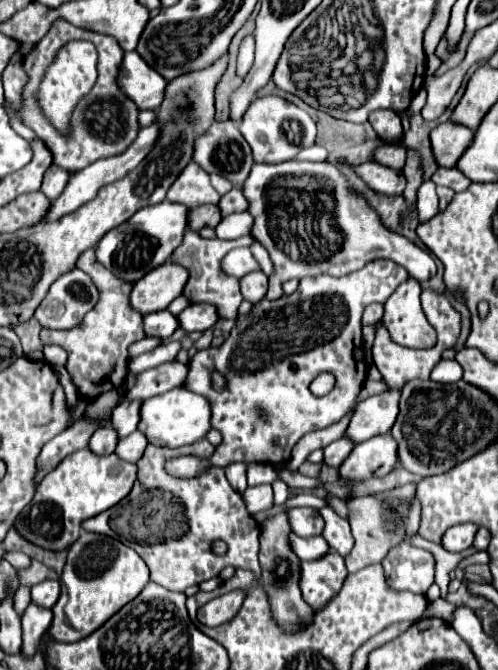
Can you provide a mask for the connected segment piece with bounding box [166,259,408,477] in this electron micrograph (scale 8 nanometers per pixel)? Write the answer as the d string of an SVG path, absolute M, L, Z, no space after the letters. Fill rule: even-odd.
M378 259L364 265L360 271L348 273L344 277L332 277L332 275L304 277L300 279L296 293L284 295L276 301L262 299L252 307L248 315L240 315L232 327L232 333L220 347L208 347L190 357L188 377L184 381L184 387L188 387L188 391L204 395L212 403L212 427L222 433L222 443L218 445L216 453L210 459L189 455L168 461L166 463L168 473L176 477L196 477L208 465L226 467L234 461L282 465L290 459L290 451L302 435L316 429L324 429L340 421L354 407L356 395L366 379L366 363L362 349L362 311L370 303L384 303L404 279L408 279L404 267L392 261ZM212 369L218 369L224 375L232 375L232 387L220 393L214 391L210 387ZM320 371L332 371L336 375L336 387L324 397L316 397L308 389L310 381ZM258 407L264 409L266 417L258 415Z

